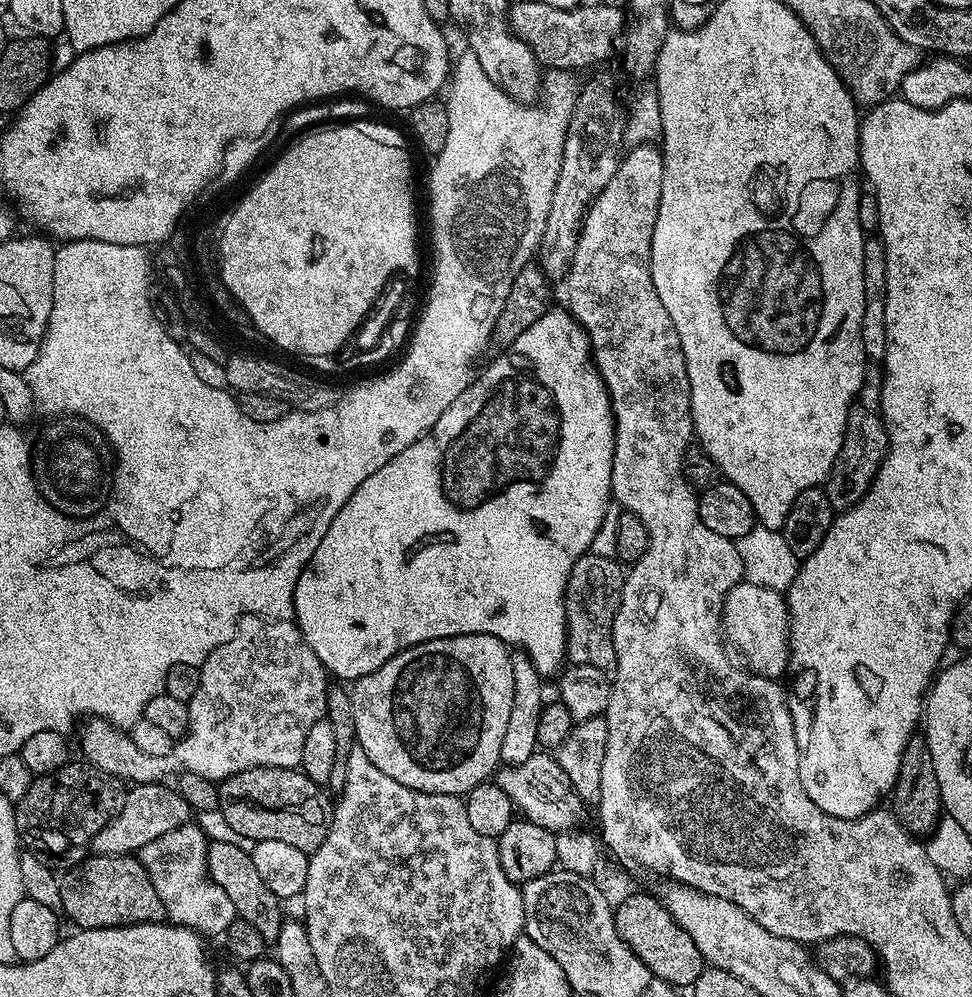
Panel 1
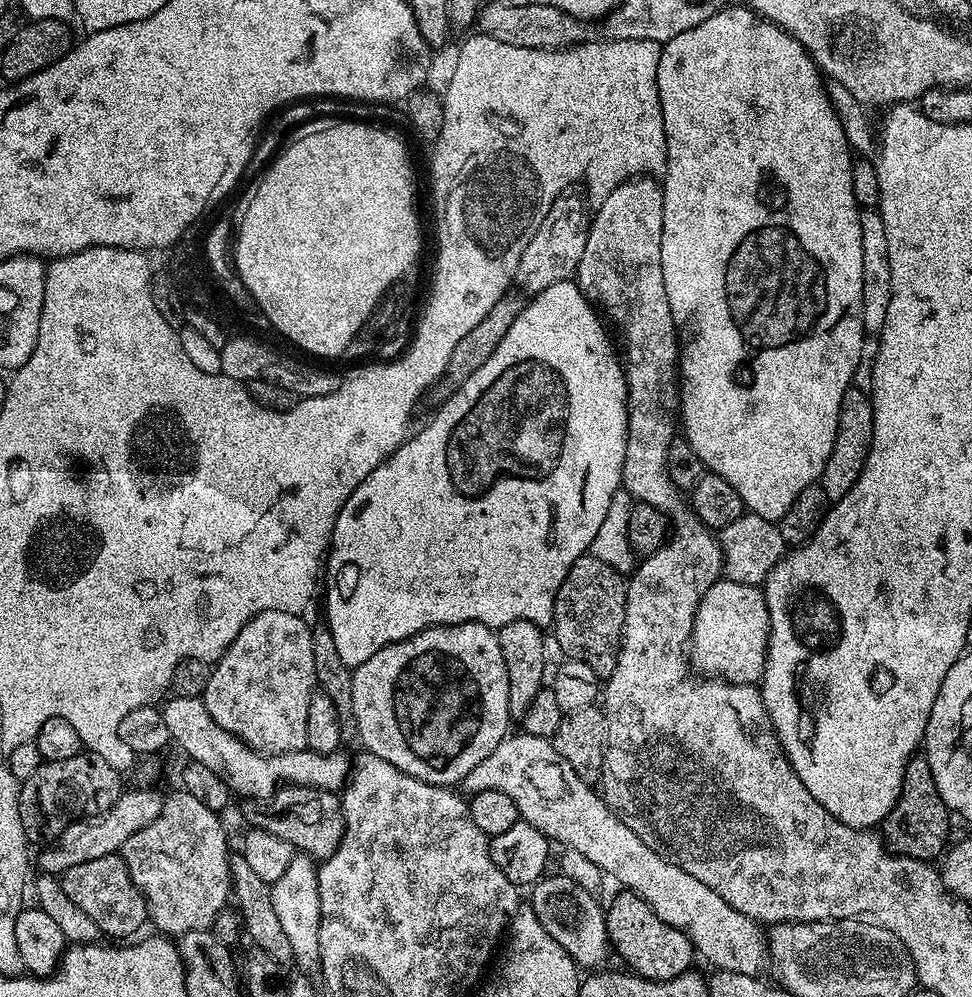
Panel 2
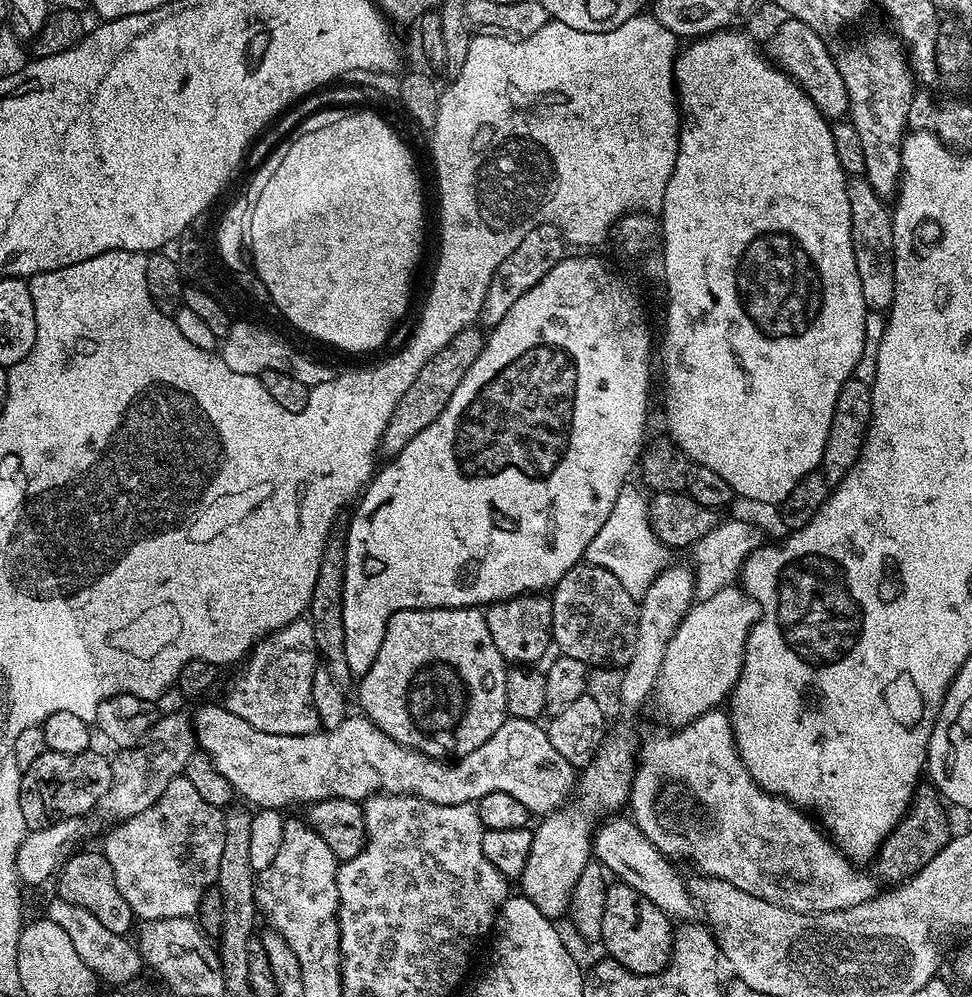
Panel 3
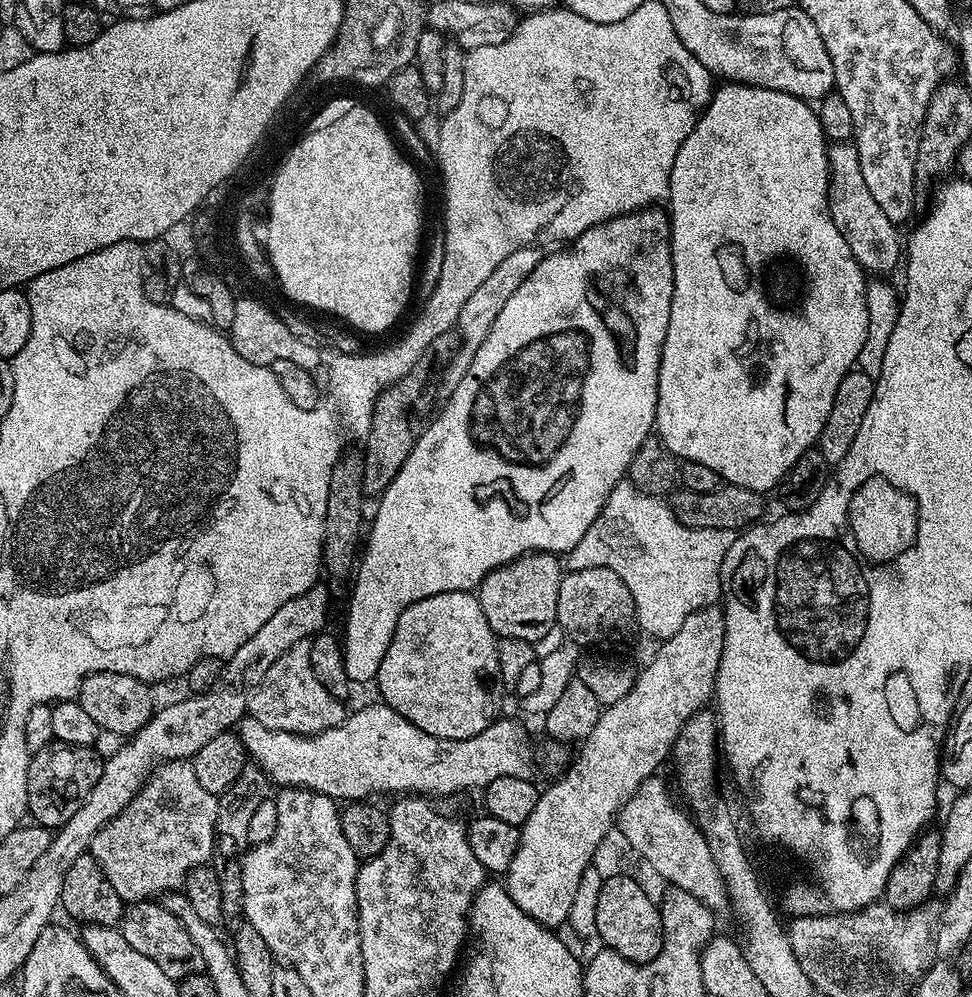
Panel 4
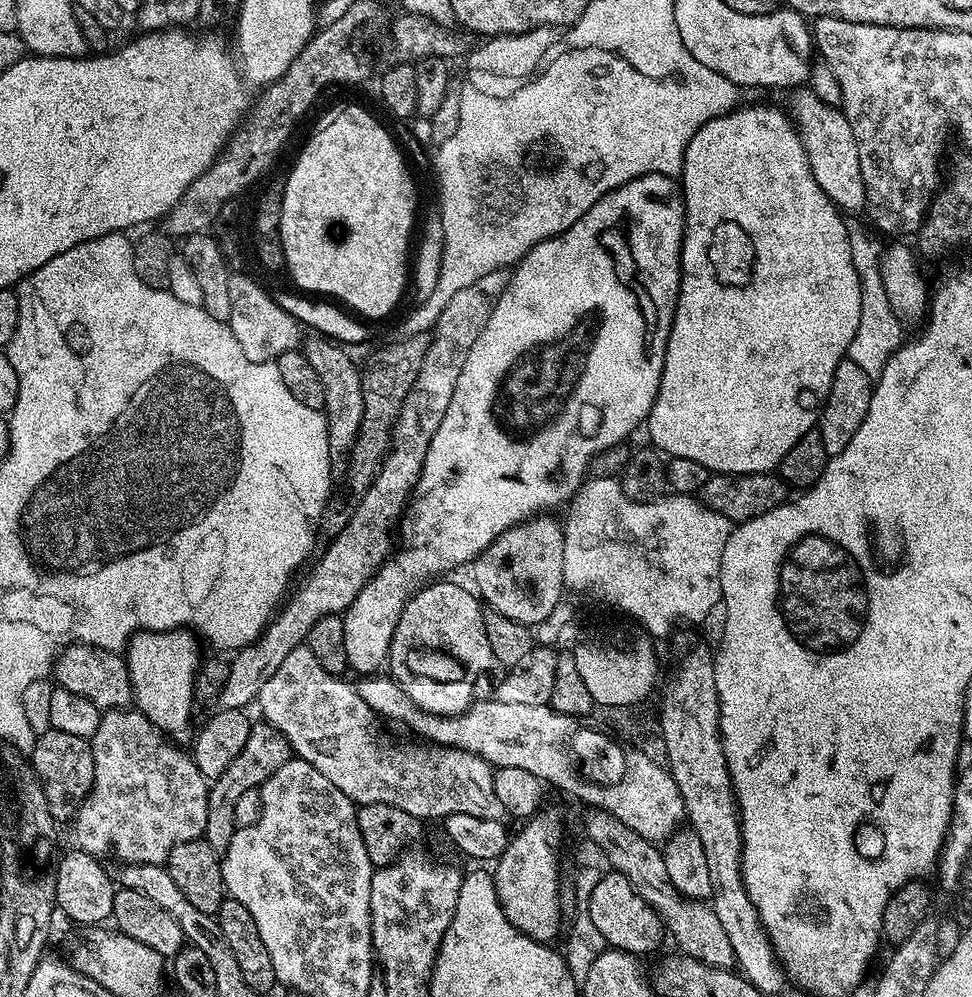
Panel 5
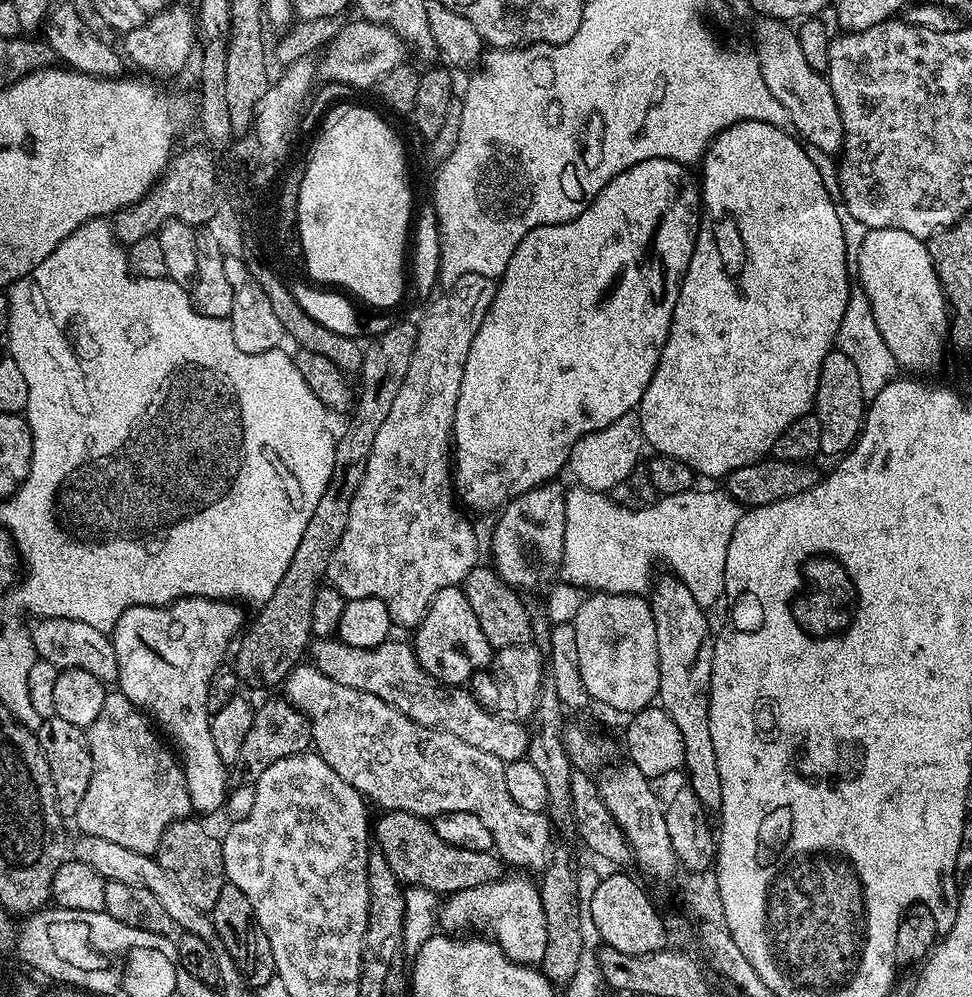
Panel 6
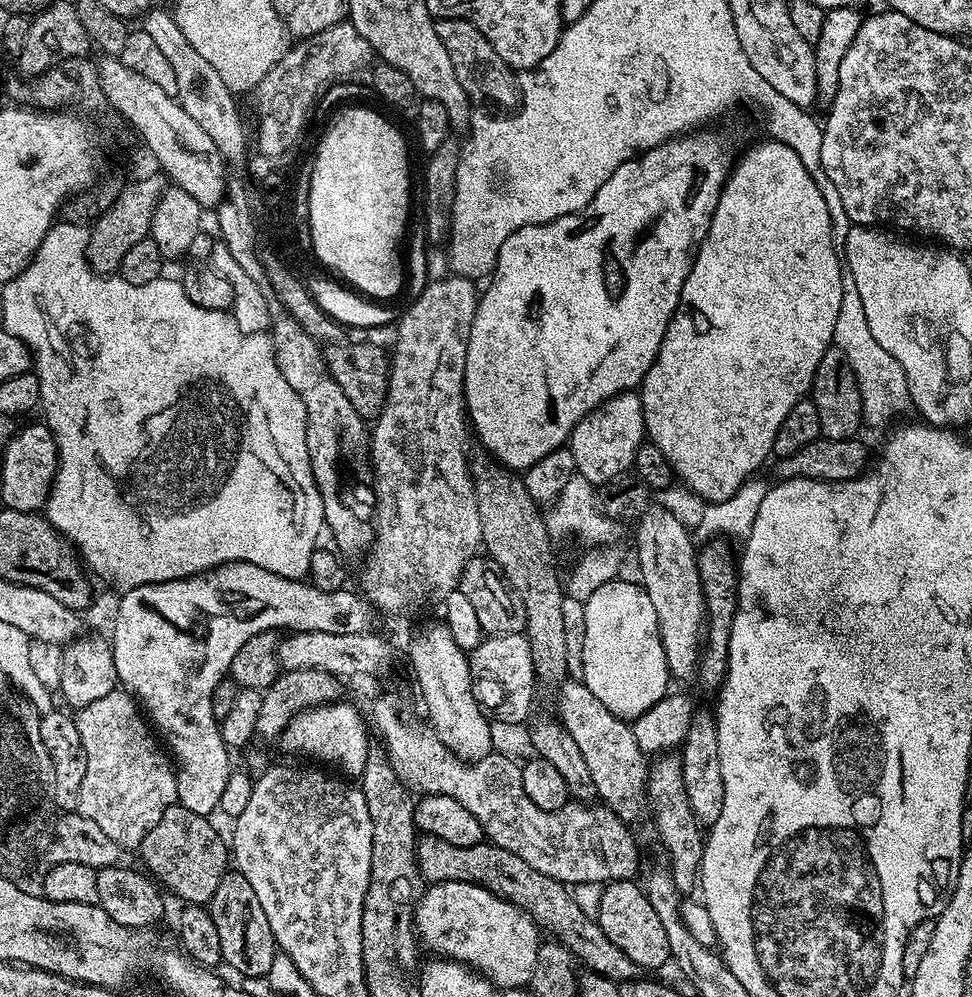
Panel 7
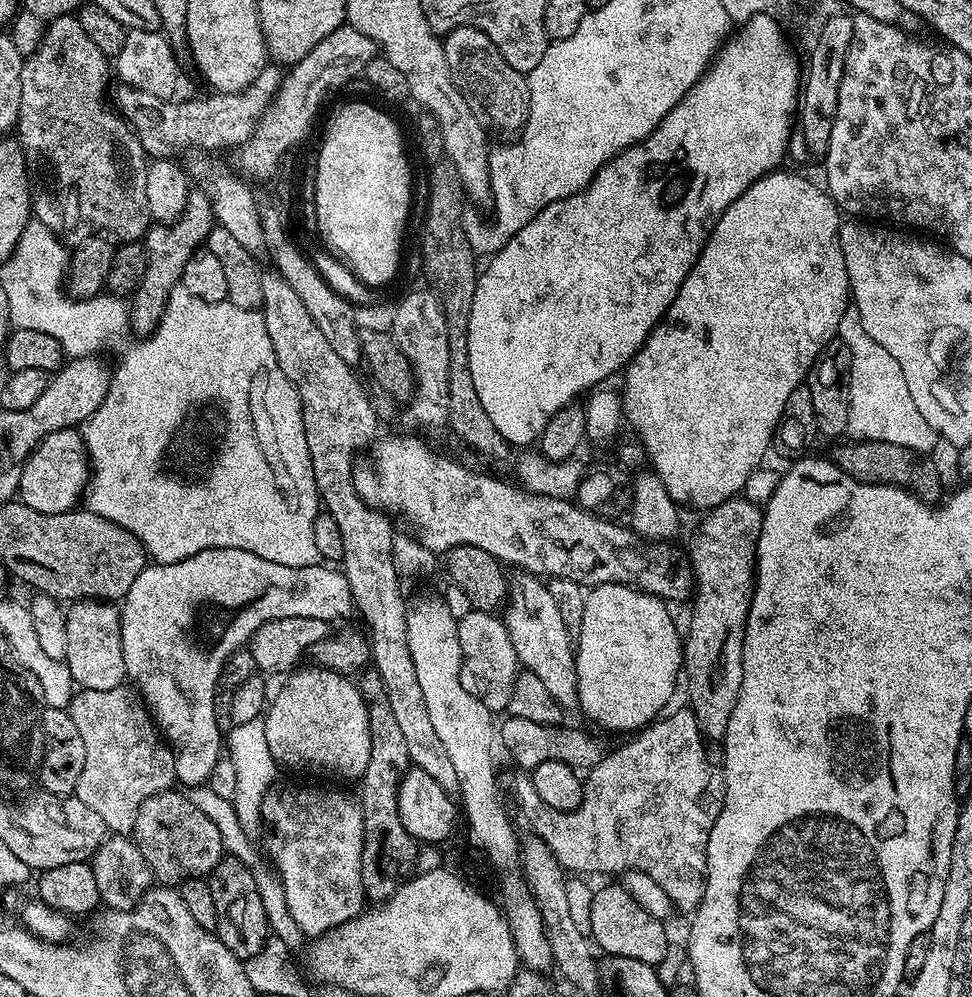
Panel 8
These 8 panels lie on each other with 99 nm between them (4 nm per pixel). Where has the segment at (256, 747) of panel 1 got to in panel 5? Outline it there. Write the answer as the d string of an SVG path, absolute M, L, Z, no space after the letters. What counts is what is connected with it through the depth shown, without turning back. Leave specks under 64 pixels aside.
M307 646L290 650L290 654L286 654L286 658L282 658L282 666L278 666L278 670L274 670L274 674L270 674L270 678L262 686L258 697L260 712L264 715L261 717L284 735L286 742L292 747L293 753L295 753L299 759L310 762L310 766L314 766L314 770L322 770L322 774L326 774L326 778L330 778L330 782L334 782L334 786L338 786L338 790L342 790L342 794L349 796L357 805L393 804L394 806L398 806L398 810L406 810L406 814L414 814L420 817L421 821L424 822L436 819L436 821L439 821L441 818L449 816L450 814L474 814L474 818L505 819L506 813L502 802L498 802L498 794L494 794L494 778L492 777L494 769L492 765L487 764L482 757L476 756L472 752L465 752L463 748L446 748L443 746L403 748L400 744L391 744L391 742L380 733L381 721L378 719L374 709L360 697L359 691L357 691L353 685L351 688L346 681L347 679L332 676L326 670L322 670L322 665L318 662L318 658L314 658L314 654L310 654L310 650Z

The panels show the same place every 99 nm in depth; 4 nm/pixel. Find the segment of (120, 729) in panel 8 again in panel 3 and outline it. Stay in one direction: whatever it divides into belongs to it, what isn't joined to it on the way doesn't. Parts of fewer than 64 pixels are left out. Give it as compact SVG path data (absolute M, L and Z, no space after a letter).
M181 774L166 786L166 790L162 790L154 806L112 826L102 851L106 862L110 862L110 870L114 870L114 882L118 882L118 890L122 898L126 898L126 906L130 906L137 921L195 917L199 913L202 898L218 878L218 862L222 862L224 845L224 818L225 813L210 806L210 802L198 795L197 788L187 776Z

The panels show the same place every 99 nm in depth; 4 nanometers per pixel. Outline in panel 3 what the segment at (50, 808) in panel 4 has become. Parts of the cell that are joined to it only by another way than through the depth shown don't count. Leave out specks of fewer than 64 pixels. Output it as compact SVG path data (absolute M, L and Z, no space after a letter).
M45 750L20 777L20 805L22 818L30 830L45 828L59 820L87 817L91 808L95 809L100 800L110 790L112 761L106 755L89 750L82 754L58 754Z

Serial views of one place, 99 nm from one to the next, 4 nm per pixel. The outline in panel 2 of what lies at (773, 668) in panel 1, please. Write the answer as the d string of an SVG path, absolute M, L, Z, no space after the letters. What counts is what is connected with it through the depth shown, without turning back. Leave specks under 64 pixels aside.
M721 578L706 590L698 606L687 650L688 659L701 677L756 686L764 673L769 634L770 614L763 591L754 584Z

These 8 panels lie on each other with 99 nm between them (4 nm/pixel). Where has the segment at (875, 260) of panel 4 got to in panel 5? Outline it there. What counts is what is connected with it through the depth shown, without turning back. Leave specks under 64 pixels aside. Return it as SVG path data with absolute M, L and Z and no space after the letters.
M807 86L795 89L791 96L790 119L796 125L800 133L800 140L804 143L810 170L814 174L814 182L822 186L826 198L830 198L841 213L863 213L866 208L866 186L862 182L862 162L858 162L858 142L854 142L854 130L850 130L850 122L844 116L843 111L822 102L822 98L818 98L818 94L814 94Z

